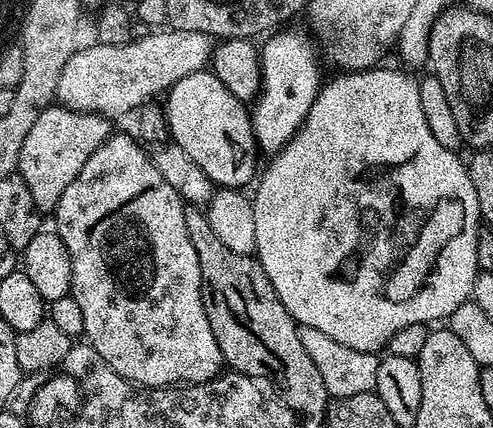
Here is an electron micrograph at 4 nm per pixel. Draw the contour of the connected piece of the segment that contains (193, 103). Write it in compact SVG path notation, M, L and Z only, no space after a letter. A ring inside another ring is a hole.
M211 70L186 74L168 89L166 99L162 107L171 139L206 170L213 185L240 190L243 184L253 183L258 172L258 145L245 101L234 98Z

